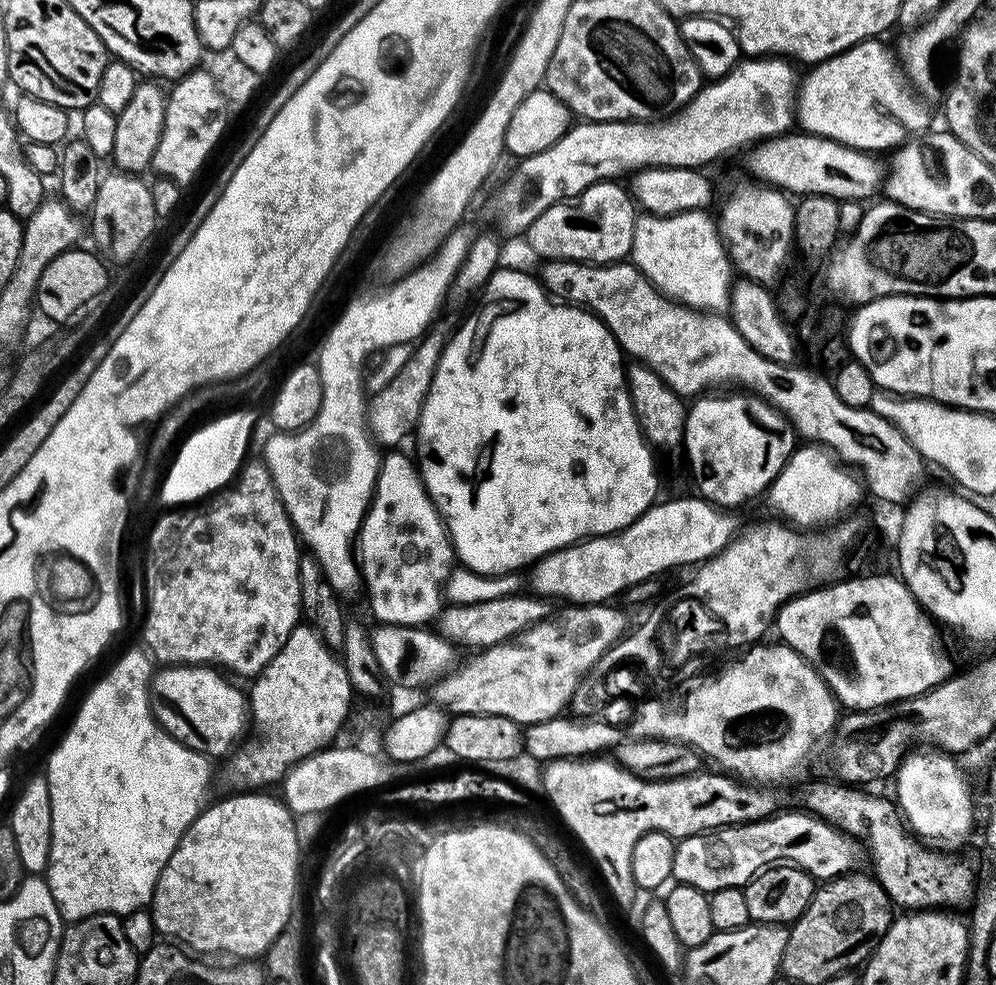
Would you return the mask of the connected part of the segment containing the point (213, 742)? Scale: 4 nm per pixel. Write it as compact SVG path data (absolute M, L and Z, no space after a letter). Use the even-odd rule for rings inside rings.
M174 664L161 667L148 685L148 704L152 708L153 718L165 732L169 732L175 740L182 742L190 750L200 752L209 758L227 757L245 739L244 731L249 731L250 728L250 709L245 689L235 688L227 678L229 679L215 667L201 664Z

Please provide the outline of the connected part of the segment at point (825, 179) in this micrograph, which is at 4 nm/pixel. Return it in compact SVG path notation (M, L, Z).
M799 134L776 136L773 140L762 140L747 153L748 168L755 179L791 194L793 197L822 194L835 200L867 201L867 196L882 188L882 172L875 155L834 142L825 136Z

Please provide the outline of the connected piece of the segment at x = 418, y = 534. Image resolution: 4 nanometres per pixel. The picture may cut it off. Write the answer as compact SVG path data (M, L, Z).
M404 450L389 451L381 459L376 491L360 524L358 563L377 621L419 628L431 625L445 607L446 585L458 561L444 519L420 477L417 461L400 451Z

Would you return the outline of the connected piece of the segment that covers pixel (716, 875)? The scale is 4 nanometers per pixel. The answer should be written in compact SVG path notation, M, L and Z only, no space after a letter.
M780 810L755 824L734 824L707 834L683 837L674 850L672 880L711 894L723 888L743 888L765 868L781 862L802 869L816 882L846 876L859 865L856 863L862 848L857 841L811 812L795 811Z

